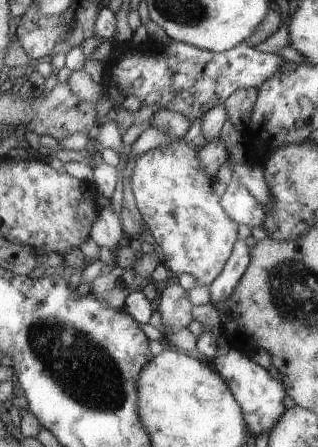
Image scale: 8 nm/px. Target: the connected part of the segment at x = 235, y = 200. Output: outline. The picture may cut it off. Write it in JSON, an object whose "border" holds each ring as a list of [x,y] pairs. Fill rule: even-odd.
{"border":[[[231,180],[225,193],[220,197],[225,213],[237,222],[237,225],[259,227],[265,221],[265,211],[257,197],[253,197],[241,181]]]}

